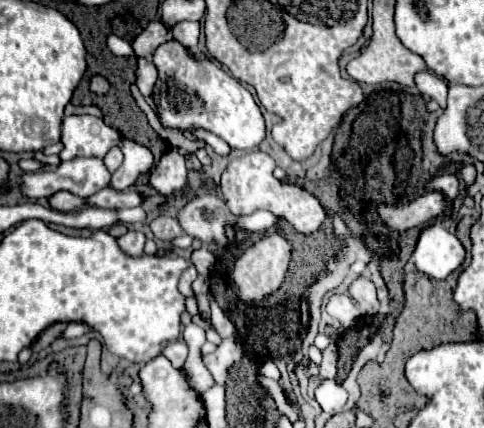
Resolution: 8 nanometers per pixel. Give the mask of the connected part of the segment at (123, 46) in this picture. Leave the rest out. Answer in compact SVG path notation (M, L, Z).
M109 36L109 38L107 38L107 46L109 46L109 50L111 50L115 56L135 56L131 44L129 44L127 40L119 38L119 36Z

